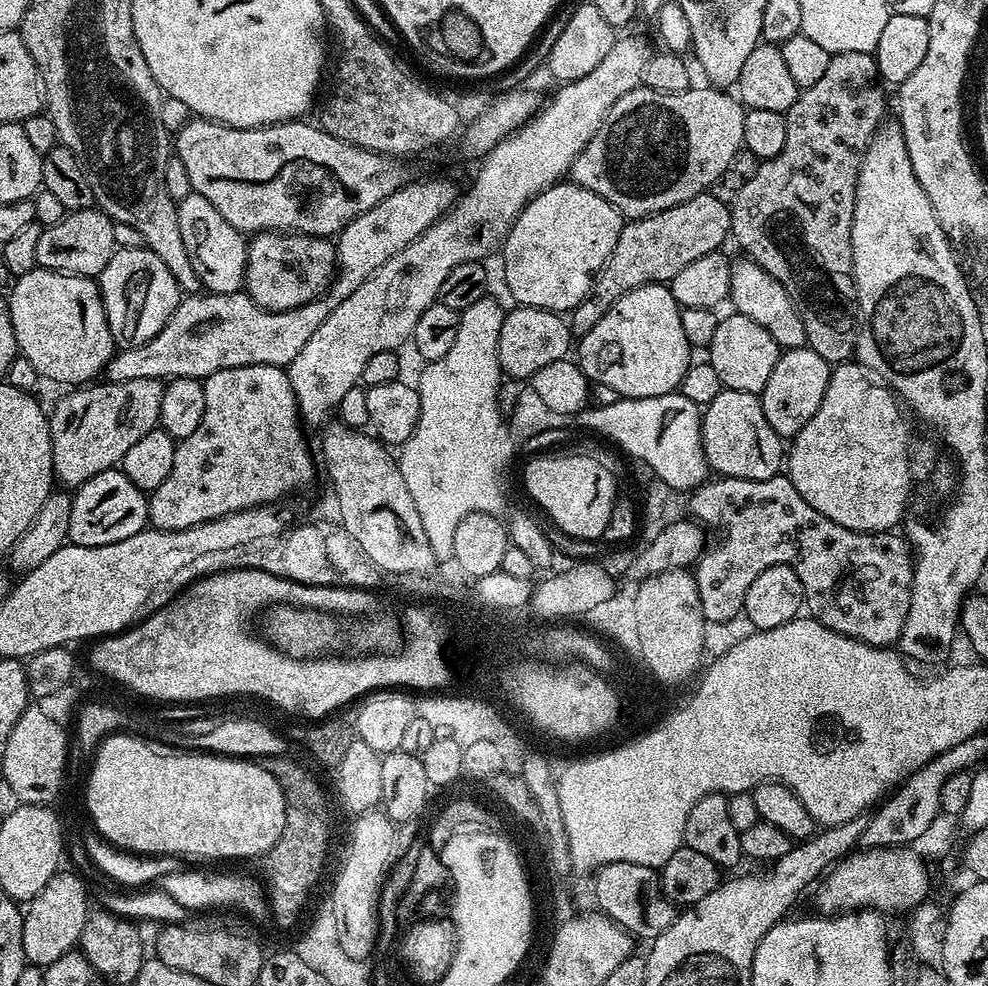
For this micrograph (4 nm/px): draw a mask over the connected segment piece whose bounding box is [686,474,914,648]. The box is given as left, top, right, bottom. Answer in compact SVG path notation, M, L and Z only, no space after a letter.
M777 474L765 480L747 480L746 478L730 478L729 476L712 478L698 485L697 488L691 489L691 491L687 493L686 499L688 499L688 508L692 511L689 512L691 519L699 522L705 529L711 530L711 528L716 528L717 534L720 535L713 544L711 541L711 543L705 547L700 559L697 560L694 565L696 585L700 588L702 610L704 611L705 621L707 621L709 625L724 624L727 620L734 619L736 615L739 617L742 612L744 595L746 594L746 590L750 590L750 582L754 582L757 571L762 568L785 564L796 571L798 578L802 582L807 615L818 622L822 622L822 626L826 626L830 630L834 630L843 636L849 636L855 640L866 642L875 648L887 648L895 645L897 641L899 641L902 628L906 622L906 614L910 610L912 565L914 563L912 545L908 543L903 535L895 536L897 533L892 530L886 532L855 532L849 528L838 526L838 522L826 518L826 514L818 514L818 510L814 510L814 506L810 506L810 502L806 502L806 498L802 498L802 494L798 494L798 490L794 490L794 482L789 480L787 475L784 474Z

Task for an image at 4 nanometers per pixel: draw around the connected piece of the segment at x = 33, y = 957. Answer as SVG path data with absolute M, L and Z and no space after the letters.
M58 870L38 890L33 900L27 901L23 909L24 925L22 926L22 950L24 959L29 965L46 969L62 954L73 951L79 945L80 935L90 915L90 893L85 881L75 871Z

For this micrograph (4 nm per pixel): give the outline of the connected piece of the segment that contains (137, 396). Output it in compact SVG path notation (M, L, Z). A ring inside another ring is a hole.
M134 378L134 382L92 382L87 386L76 386L68 392L56 405L48 416L50 426L50 442L52 443L52 474L60 480L65 489L75 490L85 484L94 474L102 474L106 470L117 467L120 459L138 442L150 434L160 423L162 410L162 394L165 385L154 378Z

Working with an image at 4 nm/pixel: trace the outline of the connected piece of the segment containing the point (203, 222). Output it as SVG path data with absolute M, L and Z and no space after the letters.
M192 191L176 205L178 226L182 230L182 243L186 245L186 254L194 266L194 274L198 274L201 285L208 292L230 294L244 288L244 271L248 265L248 246L245 233L239 232L206 198Z

